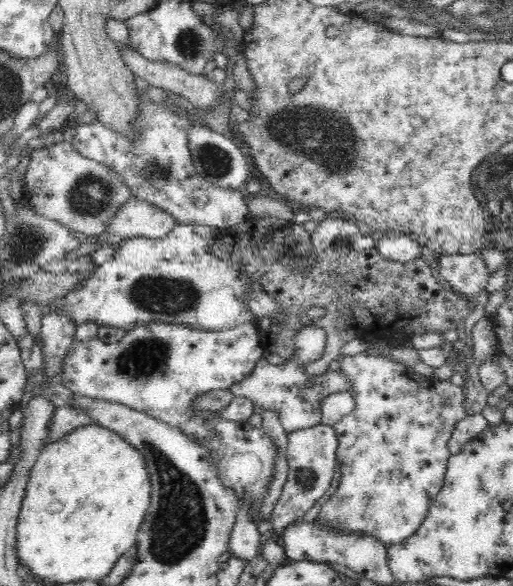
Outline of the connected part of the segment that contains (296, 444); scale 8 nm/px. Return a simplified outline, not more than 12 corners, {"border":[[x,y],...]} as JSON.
{"border":[[334,426],[287,433],[289,473],[270,520],[281,537],[330,488]]}

